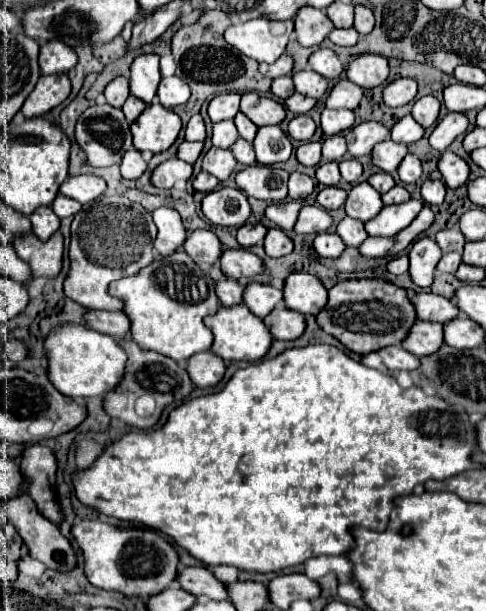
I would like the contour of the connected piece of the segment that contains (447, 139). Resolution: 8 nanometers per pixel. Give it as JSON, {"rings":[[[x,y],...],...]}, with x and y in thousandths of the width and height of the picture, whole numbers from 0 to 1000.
{"rings":[[[922,185],[889,214],[885,221],[885,237],[897,247],[918,247],[926,234],[942,224],[955,221],[963,211],[963,191],[955,185]]]}

